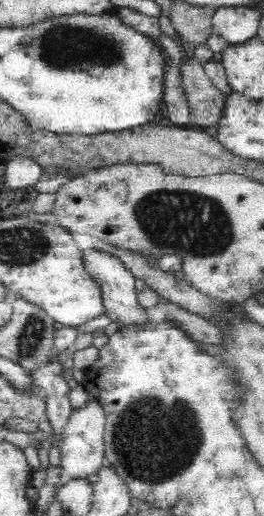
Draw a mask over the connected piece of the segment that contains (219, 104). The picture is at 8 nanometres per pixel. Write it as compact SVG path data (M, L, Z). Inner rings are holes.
M184 56L179 68L189 107L189 127L214 132L226 118L226 96L208 79L196 58Z

